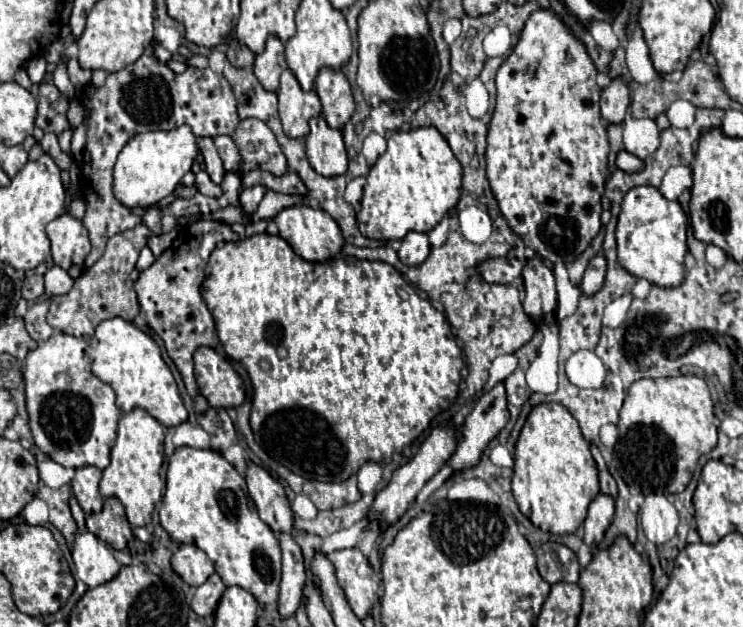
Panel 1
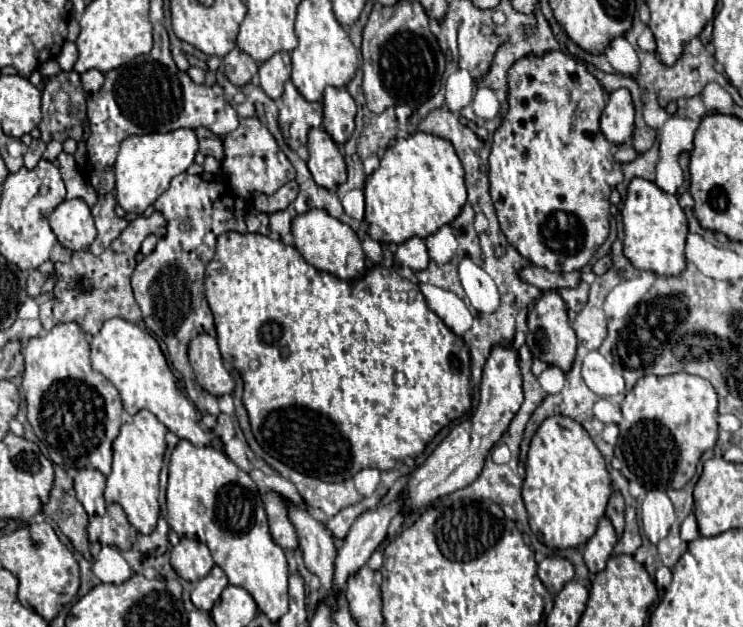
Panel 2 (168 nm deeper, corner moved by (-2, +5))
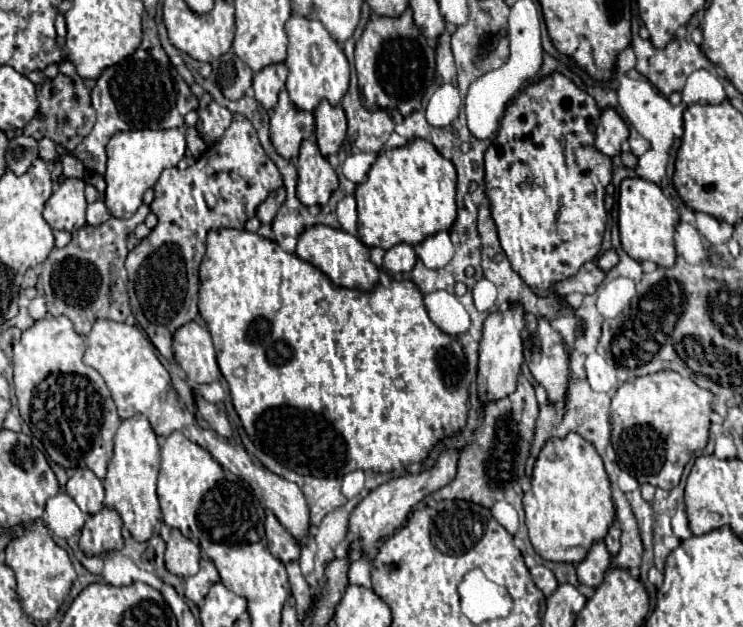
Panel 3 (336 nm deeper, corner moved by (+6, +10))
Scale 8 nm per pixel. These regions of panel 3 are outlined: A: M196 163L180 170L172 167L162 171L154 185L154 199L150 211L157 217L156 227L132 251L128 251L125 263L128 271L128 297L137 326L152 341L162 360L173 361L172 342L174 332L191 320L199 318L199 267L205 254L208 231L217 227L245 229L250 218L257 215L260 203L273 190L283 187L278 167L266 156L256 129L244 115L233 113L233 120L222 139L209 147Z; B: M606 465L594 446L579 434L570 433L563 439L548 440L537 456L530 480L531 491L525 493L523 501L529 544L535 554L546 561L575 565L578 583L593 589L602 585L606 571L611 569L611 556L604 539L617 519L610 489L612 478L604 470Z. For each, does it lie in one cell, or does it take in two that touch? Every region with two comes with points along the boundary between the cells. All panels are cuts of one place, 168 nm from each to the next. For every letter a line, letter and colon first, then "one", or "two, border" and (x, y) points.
A: one
B: two, border (603, 541), (597, 541), (586, 555), (574, 564)

